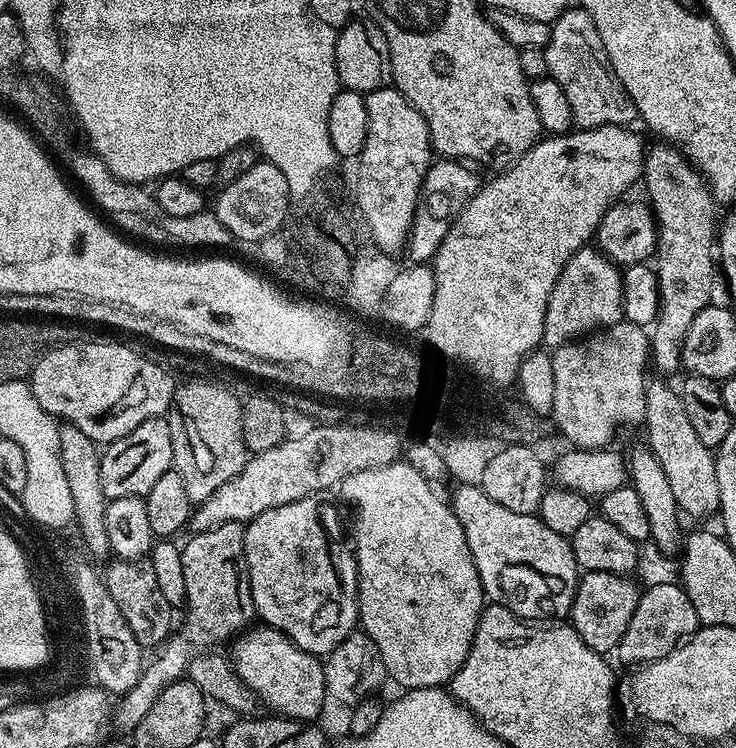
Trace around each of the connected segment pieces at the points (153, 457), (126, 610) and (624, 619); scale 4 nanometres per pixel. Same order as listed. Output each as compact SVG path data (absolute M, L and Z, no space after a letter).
M155 416L142 426L134 426L130 434L118 438L107 445L99 453L102 494L107 501L116 498L130 498L147 496L154 487L154 482L162 478L162 474L173 471L172 443L170 442L170 426L164 416Z
M113 559L103 569L102 575L111 597L117 602L119 609L122 610L123 618L136 635L136 641L145 649L152 647L155 649L157 646L163 645L173 631L172 612L174 612L174 608L173 605L166 602L166 594L162 594L162 589L158 586L154 566L147 559Z
M585 571L576 585L570 613L570 623L582 642L598 653L615 653L622 642L622 634L626 634L626 626L630 626L630 618L634 618L641 591L641 585L636 585L627 575Z

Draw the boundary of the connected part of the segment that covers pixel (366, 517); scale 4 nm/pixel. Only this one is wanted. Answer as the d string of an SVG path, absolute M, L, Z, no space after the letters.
M397 462L390 466L378 466L374 470L362 470L358 474L350 474L340 485L338 492L352 503L356 511L356 544L354 540L354 555L356 558L356 574L358 577L358 595L360 598L360 618L358 621L362 631L373 640L378 648L381 661L385 664L387 679L401 684L401 689L414 688L439 688L447 685L458 674L462 662L470 654L470 646L474 642L474 634L478 630L480 615L486 607L484 587L478 578L478 570L474 566L474 558L470 546L466 542L466 534L447 503L440 501L440 496L435 492L433 485L418 470L405 462Z

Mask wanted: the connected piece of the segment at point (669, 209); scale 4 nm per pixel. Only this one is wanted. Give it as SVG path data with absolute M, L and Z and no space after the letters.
M656 142L647 149L643 184L648 191L647 203L656 218L654 267L660 287L660 313L650 328L650 360L657 373L679 373L682 346L686 334L690 334L690 325L714 300L712 287L716 276L718 280L718 205L699 170L679 148L667 142Z

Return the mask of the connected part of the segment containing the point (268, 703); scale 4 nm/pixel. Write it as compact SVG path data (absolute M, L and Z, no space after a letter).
M249 627L231 641L230 659L238 678L246 682L263 707L268 707L265 709L290 720L315 721L328 696L321 657L302 650L276 628L256 627Z

